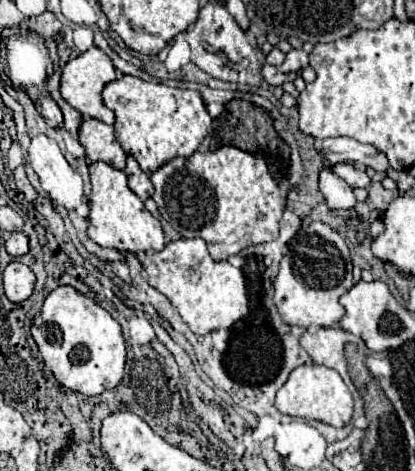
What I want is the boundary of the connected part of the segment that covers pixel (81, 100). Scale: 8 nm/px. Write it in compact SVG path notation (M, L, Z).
M92 46L88 52L80 54L78 58L70 60L66 66L64 66L64 72L62 72L62 80L60 80L60 92L62 92L62 98L72 106L76 108L82 116L90 116L90 118L96 118L100 122L106 122L106 124L114 124L114 112L108 110L102 102L102 90L108 82L114 82L116 80L116 68L112 64L112 60L96 46Z

